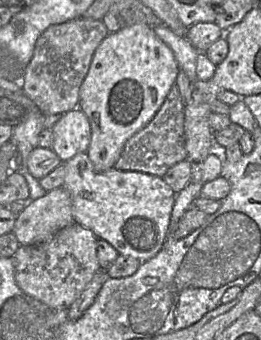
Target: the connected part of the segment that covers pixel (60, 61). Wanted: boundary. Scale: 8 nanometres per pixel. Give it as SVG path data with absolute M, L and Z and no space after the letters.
M83 16L64 23L53 24L41 33L35 43L33 56L24 69L21 88L43 115L63 114L78 108L80 86L89 70L97 46L108 33L109 31L101 19L91 19Z

